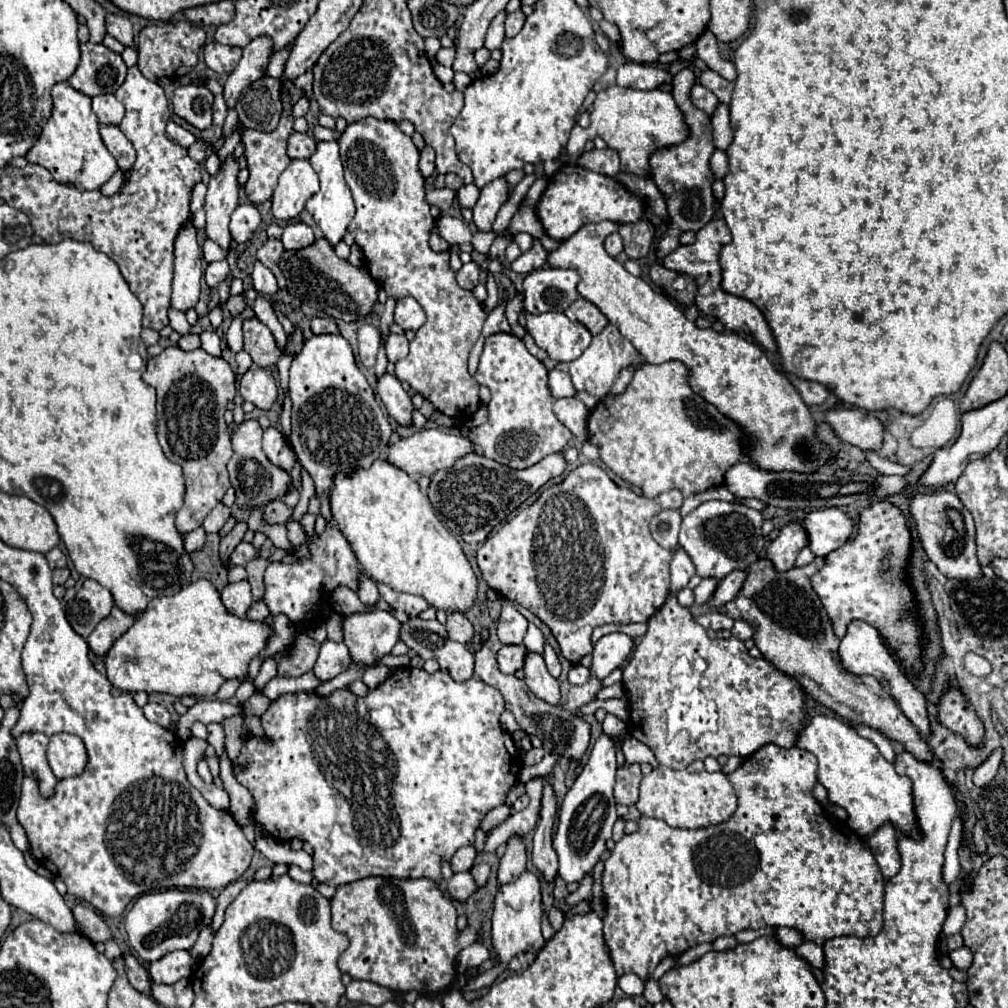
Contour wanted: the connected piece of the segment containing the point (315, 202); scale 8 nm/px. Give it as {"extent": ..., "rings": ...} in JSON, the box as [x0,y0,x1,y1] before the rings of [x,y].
{"extent":[306,142,354,244],"rings":[[[318,142],[318,148],[312,154],[310,164],[316,170],[316,174],[320,176],[320,190],[306,202],[306,210],[312,214],[314,222],[324,232],[324,238],[330,244],[338,244],[342,240],[350,220],[354,218],[354,200],[344,182],[344,170],[342,170],[340,154],[338,154],[338,144],[336,142]]]}

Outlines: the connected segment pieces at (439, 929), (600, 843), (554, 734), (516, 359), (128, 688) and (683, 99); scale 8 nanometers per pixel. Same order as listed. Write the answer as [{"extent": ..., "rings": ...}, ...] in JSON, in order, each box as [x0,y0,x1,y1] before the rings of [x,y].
[{"extent":[332,878,476,996],"rings":[[[362,878],[350,884],[338,886],[332,898],[332,928],[348,936],[350,946],[342,952],[338,968],[350,974],[354,980],[368,980],[378,986],[390,988],[392,992],[416,990],[422,996],[446,992],[456,980],[456,956],[462,948],[476,942],[476,930],[466,926],[464,932],[456,930],[456,908],[452,900],[440,892],[428,878],[418,880],[396,880],[396,878]]]},{"extent":[552,734,618,882],"rings":[[[602,734],[594,744],[582,774],[576,778],[576,782],[572,784],[560,806],[558,826],[552,844],[560,862],[558,876],[564,882],[580,882],[584,874],[588,874],[596,866],[600,856],[606,852],[606,842],[612,838],[612,824],[618,820],[616,802],[612,796],[614,776],[616,776],[616,748],[614,742],[606,734]]]},{"extent":[474,648,590,760],"rings":[[[480,648],[474,654],[474,658],[476,658],[474,676],[478,680],[482,680],[484,684],[490,684],[500,690],[500,694],[506,700],[506,710],[510,710],[516,716],[516,722],[520,724],[520,728],[526,734],[538,736],[550,752],[556,752],[570,760],[580,760],[584,756],[584,752],[588,748],[588,740],[590,740],[590,724],[586,724],[580,716],[568,712],[562,706],[546,706],[546,702],[542,702],[534,694],[530,694],[530,690],[526,690],[524,680],[518,680],[516,676],[510,676],[510,674],[502,674],[498,668],[498,662],[496,662],[496,654],[490,652],[488,648]]]},{"extent":[468,332,572,470],"rings":[[[504,332],[488,336],[474,378],[492,394],[492,400],[488,402],[488,422],[468,432],[476,452],[504,466],[522,470],[568,446],[572,432],[556,418],[552,410],[554,396],[548,390],[548,370],[526,350],[518,336]]]},{"extent":[106,580,272,696],"rings":[[[196,580],[174,596],[154,598],[148,608],[138,614],[132,628],[122,634],[106,654],[106,674],[112,686],[122,692],[164,692],[170,696],[214,696],[226,680],[244,680],[248,664],[256,658],[272,636],[272,624],[238,618],[226,610],[220,592],[210,580]]]},{"extent":[656,68,716,260],"rings":[[[684,68],[674,75],[672,81],[672,96],[678,104],[678,108],[686,116],[686,124],[690,126],[690,136],[670,148],[660,150],[660,188],[664,190],[666,204],[668,204],[668,214],[670,214],[670,228],[662,236],[662,240],[656,246],[656,258],[662,260],[670,252],[674,252],[680,246],[680,234],[686,230],[698,232],[706,222],[712,220],[714,216],[714,194],[712,194],[712,182],[716,180],[712,170],[710,170],[710,156],[716,150],[712,144],[712,128],[710,128],[710,118],[702,114],[692,102],[690,102],[690,86],[696,83],[696,76],[692,68]]]}]

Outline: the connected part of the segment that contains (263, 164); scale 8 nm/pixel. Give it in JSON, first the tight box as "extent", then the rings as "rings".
{"extent":[242,84,294,204],"rings":[[[282,84],[282,94],[280,94],[280,100],[282,100],[282,116],[280,116],[280,122],[276,126],[276,130],[272,132],[260,132],[260,130],[252,130],[252,128],[244,128],[242,130],[242,144],[244,144],[244,156],[246,156],[246,168],[250,172],[248,176],[248,182],[246,182],[246,196],[252,204],[262,204],[266,200],[272,198],[272,192],[274,192],[274,186],[278,182],[278,176],[282,174],[282,170],[292,162],[286,154],[286,142],[288,142],[288,136],[294,132],[292,128],[292,122],[294,122],[294,116],[292,116],[292,102],[290,102],[290,94],[288,90],[284,88]]]}

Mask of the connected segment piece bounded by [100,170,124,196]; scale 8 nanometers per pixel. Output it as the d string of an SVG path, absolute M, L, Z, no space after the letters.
M118 170L102 188L100 188L100 192L102 192L102 196L114 196L118 190L120 190L120 186L122 186L122 180L124 180L124 176L122 176L122 172Z

